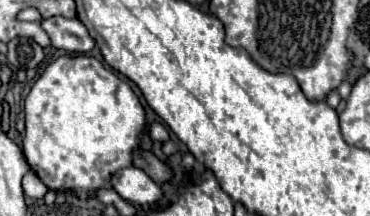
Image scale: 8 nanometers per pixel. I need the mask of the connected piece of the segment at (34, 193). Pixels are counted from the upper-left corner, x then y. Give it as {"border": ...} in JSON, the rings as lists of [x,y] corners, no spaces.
{"border":[[[28,172],[22,178],[22,188],[24,188],[24,194],[28,198],[42,198],[48,192],[48,188],[42,184],[42,180],[34,172]]]}

